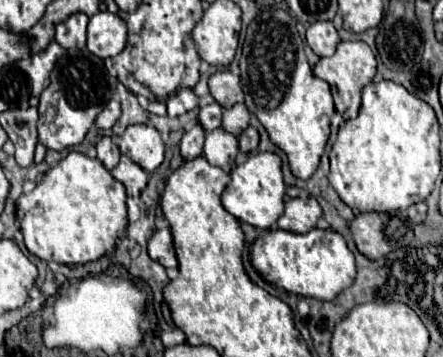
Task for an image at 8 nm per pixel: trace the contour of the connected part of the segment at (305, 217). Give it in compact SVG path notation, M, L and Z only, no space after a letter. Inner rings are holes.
M313 197L288 198L285 201L284 213L279 217L279 227L291 233L307 233L315 227L321 215L323 211Z

